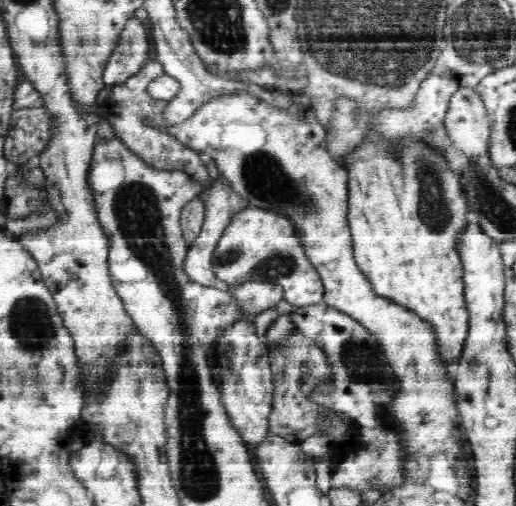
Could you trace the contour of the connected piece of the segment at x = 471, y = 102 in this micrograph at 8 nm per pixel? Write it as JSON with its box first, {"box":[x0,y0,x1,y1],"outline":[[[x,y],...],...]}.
{"box":[445,87,489,159],"outline":[[[460,87],[451,97],[445,117],[452,147],[461,149],[469,159],[487,155],[489,122],[483,102],[473,89]]]}

